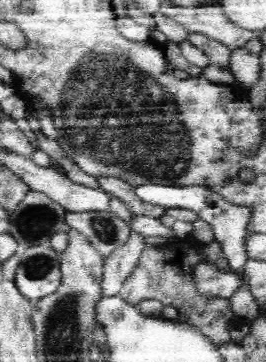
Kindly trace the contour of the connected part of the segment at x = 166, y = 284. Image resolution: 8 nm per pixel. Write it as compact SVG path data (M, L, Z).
M214 240L206 248L172 248L172 244L158 247L148 247L142 252L136 269L124 281L119 295L128 304L137 305L141 300L160 300L164 306L174 306L178 311L177 322L195 326L204 336L214 341L214 344L230 343L230 328L238 321L234 317L228 297L202 295L194 280L195 269L200 264L214 264L220 269L229 268L224 257L222 246Z

